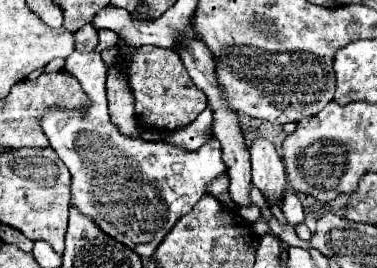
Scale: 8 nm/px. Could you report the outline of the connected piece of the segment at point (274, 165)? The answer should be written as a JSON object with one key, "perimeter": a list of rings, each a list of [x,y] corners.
{"perimeter":[[[257,134],[251,148],[251,166],[253,166],[253,184],[269,198],[281,200],[281,194],[285,190],[285,168],[281,158],[277,156],[275,146]]]}

